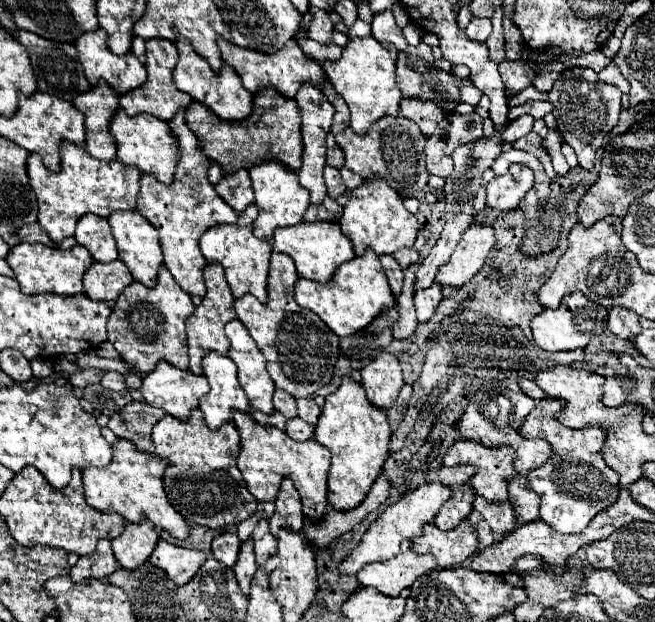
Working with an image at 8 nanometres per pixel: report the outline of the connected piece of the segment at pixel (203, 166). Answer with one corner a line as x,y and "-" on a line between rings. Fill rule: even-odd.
179,112
171,122
171,130
175,132
179,140
179,152
181,160
175,170
175,180
173,184
165,186
159,184
153,176
143,174
141,176
141,190
137,196
137,212
149,220
149,224
159,232
161,236
161,248
165,254
165,266
175,278
175,282
193,296
205,296
207,288
203,282
203,268
205,268
205,258
199,250
199,238
205,230
217,224
233,224
237,222
239,214
225,204
215,192
215,186
209,186
207,180
207,168
211,166
209,158
201,152
197,136
189,130
185,124
185,112

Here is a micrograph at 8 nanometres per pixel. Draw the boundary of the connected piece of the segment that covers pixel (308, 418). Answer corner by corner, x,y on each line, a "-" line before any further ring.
299,398
299,400
297,400
297,408
299,408
299,416
301,416
307,424
317,426
321,408
315,404
313,398

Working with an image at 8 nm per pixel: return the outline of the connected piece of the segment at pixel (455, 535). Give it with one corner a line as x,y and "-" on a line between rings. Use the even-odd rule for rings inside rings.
461,520
461,524
449,532
441,532
435,524
427,524
423,534
413,540
413,550
419,554
433,554
439,568
453,568
475,556
481,546
475,526
469,520

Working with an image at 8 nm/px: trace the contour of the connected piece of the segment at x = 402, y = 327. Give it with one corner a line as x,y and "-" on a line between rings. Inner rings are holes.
413,264
405,270
405,284
403,284
403,294
397,298
399,304
399,318
393,324
393,338
395,340
405,340
409,338
415,328
417,328
417,318
415,318
415,310
413,310
413,274
417,270
419,264

